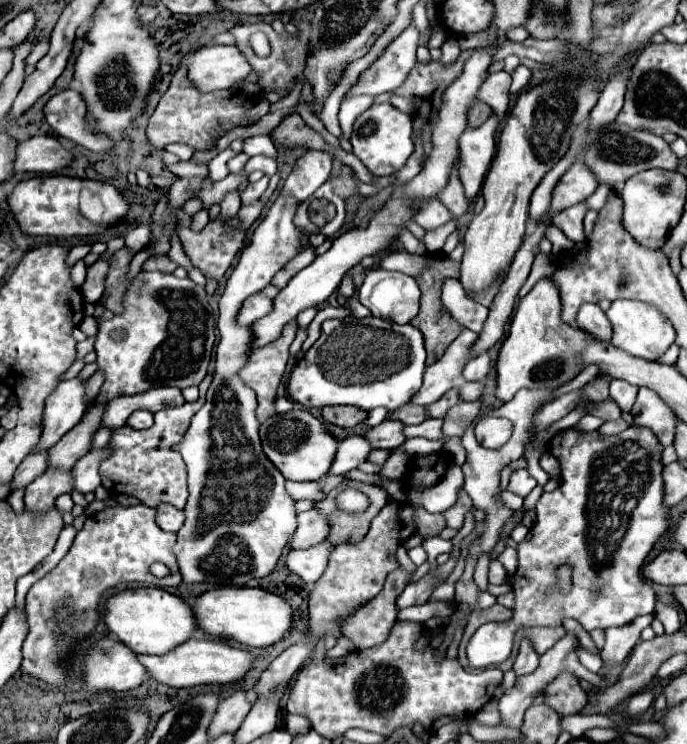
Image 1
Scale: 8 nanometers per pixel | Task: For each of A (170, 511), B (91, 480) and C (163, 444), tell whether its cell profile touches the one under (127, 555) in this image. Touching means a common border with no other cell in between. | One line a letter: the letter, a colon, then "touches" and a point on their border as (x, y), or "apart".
A: touches (158, 525)
B: apart
C: touches (147, 505)

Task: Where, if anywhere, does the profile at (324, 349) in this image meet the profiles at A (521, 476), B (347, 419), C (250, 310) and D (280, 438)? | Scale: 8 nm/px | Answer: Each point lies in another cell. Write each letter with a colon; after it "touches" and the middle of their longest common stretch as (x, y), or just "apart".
A: apart
B: touches (346, 404)
C: apart
D: touches (302, 406)

